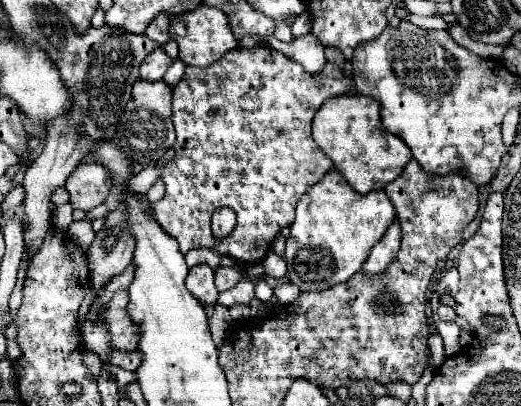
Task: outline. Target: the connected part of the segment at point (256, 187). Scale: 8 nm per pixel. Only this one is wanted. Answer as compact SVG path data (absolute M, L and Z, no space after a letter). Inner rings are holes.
M270 46L230 50L206 68L188 66L182 80L174 86L172 96L176 160L164 166L162 182L166 194L152 206L158 224L176 238L180 252L186 254L192 248L210 248L242 264L262 262L274 236L284 226L292 224L300 196L332 168L332 160L312 140L312 118L328 98L344 94L350 84L352 80L332 64L326 64L318 74L308 74L294 60ZM222 206L236 212L236 228L226 238L214 238L210 218L212 212Z

